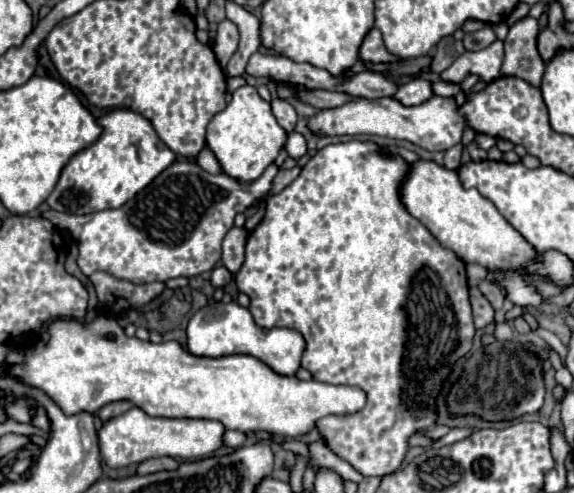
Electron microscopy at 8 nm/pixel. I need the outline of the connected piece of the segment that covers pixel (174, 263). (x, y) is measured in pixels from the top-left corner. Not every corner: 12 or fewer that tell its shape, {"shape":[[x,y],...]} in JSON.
{"shape":[[178,158],[118,210],[48,210],[86,276],[146,284],[220,262],[268,194]]}

